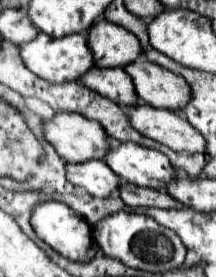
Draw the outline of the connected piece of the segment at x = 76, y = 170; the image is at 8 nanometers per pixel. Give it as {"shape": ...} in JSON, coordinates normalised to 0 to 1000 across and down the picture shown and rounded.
{"shape":[[[421,574],[394,588],[310,588],[301,596],[310,646],[347,668],[394,682],[431,711],[505,711],[542,675],[551,646],[468,574]]]}

